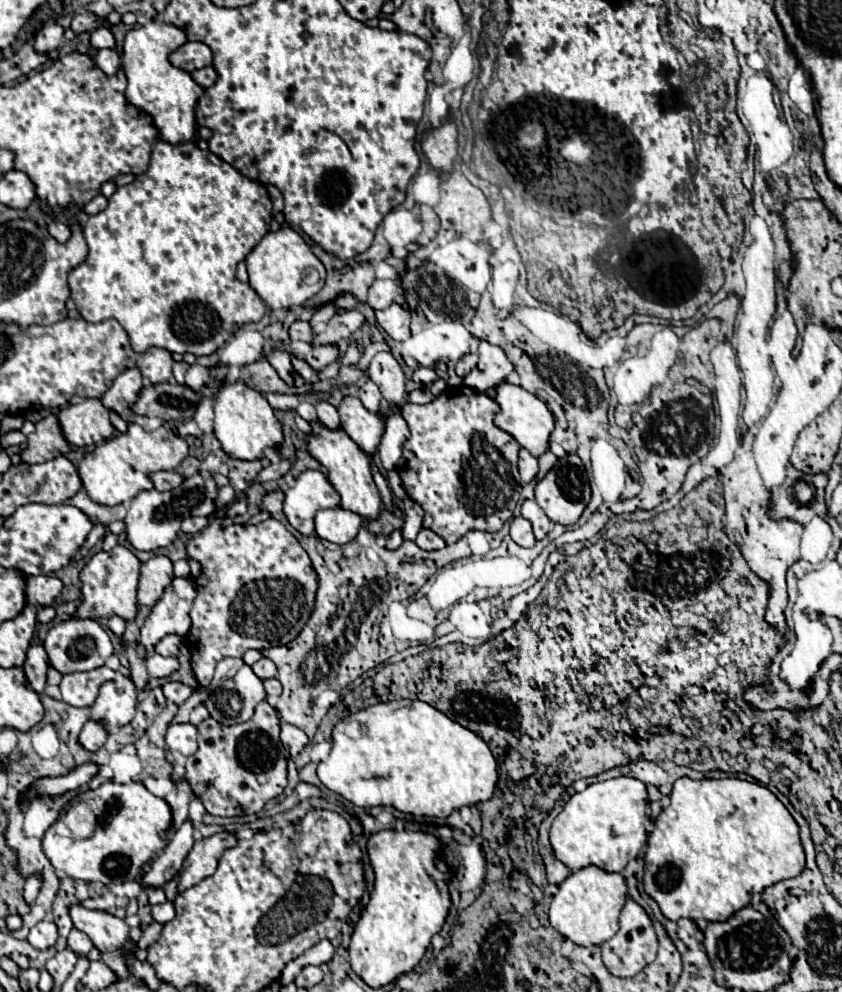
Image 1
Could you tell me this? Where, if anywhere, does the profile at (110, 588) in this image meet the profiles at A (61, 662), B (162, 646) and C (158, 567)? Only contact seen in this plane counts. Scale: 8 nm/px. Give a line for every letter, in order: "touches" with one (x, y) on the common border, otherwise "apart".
A: touches (86, 617)
B: apart
C: touches (137, 583)

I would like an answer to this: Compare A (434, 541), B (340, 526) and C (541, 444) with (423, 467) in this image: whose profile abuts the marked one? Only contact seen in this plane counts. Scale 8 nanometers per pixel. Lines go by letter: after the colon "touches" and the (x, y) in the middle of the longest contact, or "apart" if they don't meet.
A: touches (436, 533)
B: apart
C: touches (503, 429)

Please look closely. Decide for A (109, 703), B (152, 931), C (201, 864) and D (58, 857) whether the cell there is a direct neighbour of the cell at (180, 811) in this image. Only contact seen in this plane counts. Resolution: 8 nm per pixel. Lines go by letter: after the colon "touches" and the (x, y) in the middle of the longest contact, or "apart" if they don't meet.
A: apart
B: apart
C: apart
D: touches (170, 815)

